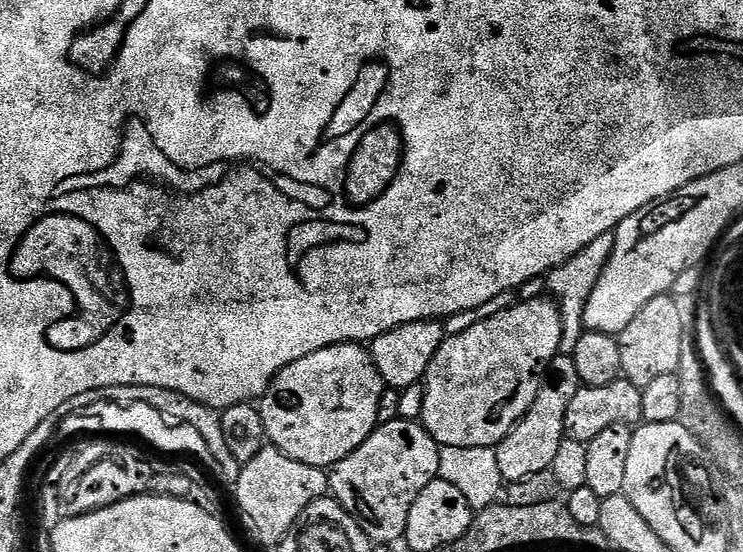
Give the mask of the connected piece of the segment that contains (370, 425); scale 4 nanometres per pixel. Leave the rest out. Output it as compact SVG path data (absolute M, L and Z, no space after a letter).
M363 343L335 344L314 354L306 354L306 358L298 358L298 362L282 369L273 378L258 407L266 426L267 443L271 447L306 466L328 470L358 450L366 438L370 438L370 434L381 423L385 396L386 385L374 366L371 351Z

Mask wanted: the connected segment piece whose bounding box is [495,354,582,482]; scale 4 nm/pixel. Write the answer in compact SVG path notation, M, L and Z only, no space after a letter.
M560 354L552 361L550 371L538 390L538 398L534 398L534 406L516 423L516 429L497 444L496 457L498 468L502 470L505 481L525 480L539 472L547 472L554 462L554 454L558 454L558 446L564 441L566 426L566 410L574 399L574 394L581 387L578 370L574 366L571 355Z

